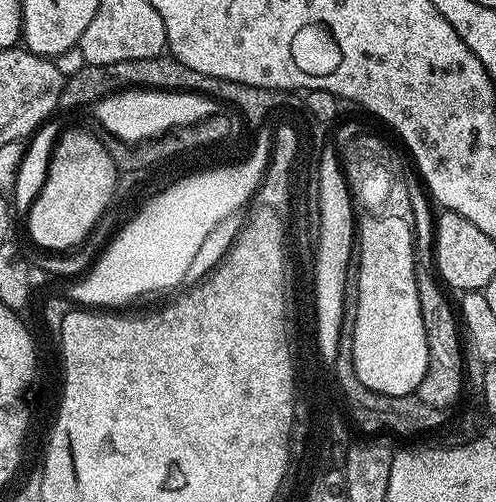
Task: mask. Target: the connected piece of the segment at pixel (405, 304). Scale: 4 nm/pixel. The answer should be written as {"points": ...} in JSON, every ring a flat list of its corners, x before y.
{"points":[[372,216,356,223,356,278,358,309,354,312,352,362,359,384,386,395,415,394,428,365,428,341,424,333,424,317,420,317,418,282,414,276,414,235,407,216]]}

